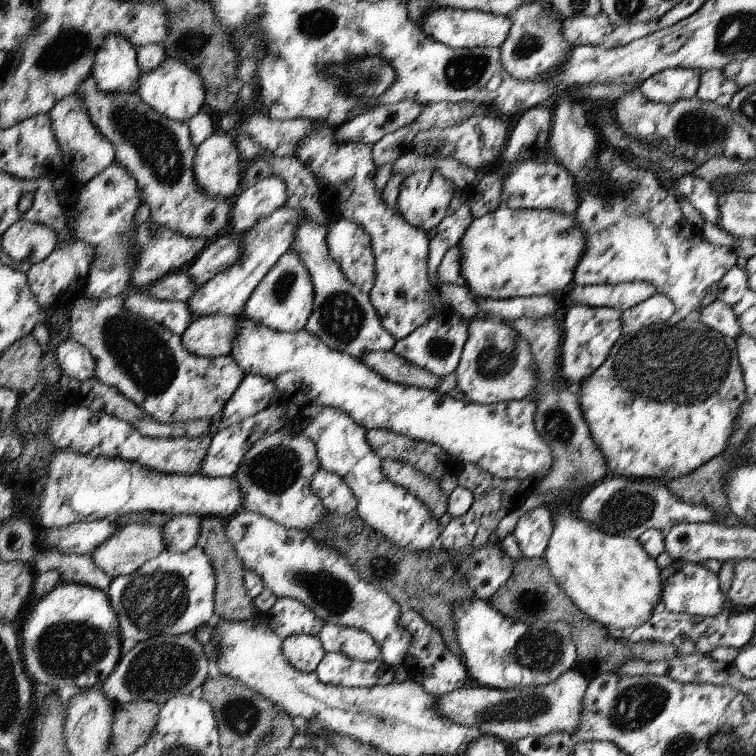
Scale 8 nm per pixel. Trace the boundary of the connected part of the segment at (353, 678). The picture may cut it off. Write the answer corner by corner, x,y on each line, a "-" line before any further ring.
327,653
315,674
324,685
336,687
369,688
377,685
390,685
395,682
392,666
378,657
372,661
358,661
343,653

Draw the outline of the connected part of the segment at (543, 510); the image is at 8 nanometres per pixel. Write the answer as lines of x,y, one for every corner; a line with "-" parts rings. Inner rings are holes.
539,507
526,512
514,530
519,550
526,559
543,557
553,532
555,507

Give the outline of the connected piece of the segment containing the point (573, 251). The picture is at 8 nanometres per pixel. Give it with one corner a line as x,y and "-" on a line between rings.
502,204
495,212
490,213
474,219
470,227
465,231
464,237
458,246
461,248
461,272
467,287
471,290
473,295
478,297
490,299
510,299
515,297
530,297
552,295
557,296
560,292
568,286
575,278
575,271
578,264
581,262
582,256
586,251
586,238
583,229
576,221
575,214
568,215
559,211
549,209
512,209
507,205

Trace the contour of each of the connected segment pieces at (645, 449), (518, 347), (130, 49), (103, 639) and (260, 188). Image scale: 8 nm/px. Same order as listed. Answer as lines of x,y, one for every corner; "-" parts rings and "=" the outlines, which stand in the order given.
696,318
681,319
674,323
674,326
662,322
662,324
652,324
634,333
624,333
615,342
606,361
589,378
581,381
578,394
579,406
587,423
590,438
603,455
610,475
632,479
654,479
662,482
688,475
716,456
724,454
730,436
733,435
734,420
737,419
739,410
746,401
742,368
737,358
737,342
719,335
713,329
704,327
704,324
701,324
=
479,316
467,326
467,340
455,376
455,393
462,392
465,400
482,405
531,398
537,384
530,344
520,340
510,324
=
110,37
97,51
92,76
101,92
134,93
142,76
136,48
124,37
=
60,582
21,616
20,634
26,669
34,683
59,691
65,686
100,686
120,664
119,618
101,589
=
276,175
244,189
232,204
230,231
242,235
287,202
286,184

